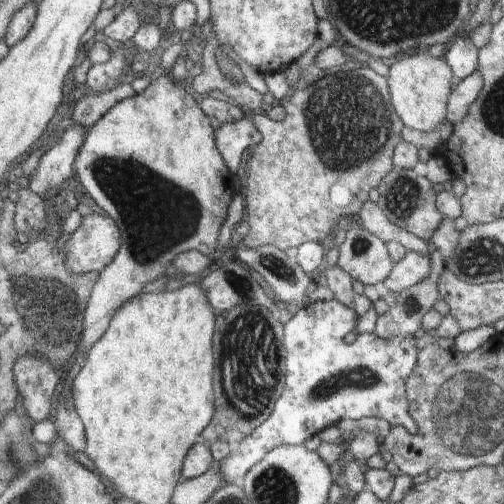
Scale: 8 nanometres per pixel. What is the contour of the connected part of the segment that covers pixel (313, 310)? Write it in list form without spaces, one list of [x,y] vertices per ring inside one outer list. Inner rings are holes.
[[[336,299],[330,301],[314,301],[309,303],[301,310],[298,310],[286,324],[284,324],[284,368],[286,368],[286,380],[284,381],[284,390],[280,393],[280,398],[274,402],[274,410],[272,410],[272,414],[268,415],[268,418],[260,424],[260,426],[256,426],[254,430],[252,430],[252,434],[250,436],[246,436],[240,444],[231,447],[231,451],[228,456],[222,459],[222,462],[218,464],[220,466],[220,478],[226,482],[226,485],[234,482],[239,482],[242,477],[247,473],[247,470],[250,470],[252,466],[254,466],[257,462],[260,462],[270,450],[274,450],[277,446],[280,445],[298,445],[303,444],[308,438],[312,438],[316,436],[319,432],[322,432],[324,428],[328,428],[328,426],[332,426],[332,424],[336,425],[338,420],[342,420],[342,418],[348,419],[361,419],[361,418],[369,418],[369,417],[377,417],[383,419],[385,422],[388,422],[392,425],[403,425],[409,424],[409,415],[408,415],[408,402],[406,401],[405,396],[405,381],[410,377],[412,370],[417,362],[417,352],[419,347],[416,345],[416,338],[414,336],[407,338],[394,338],[391,340],[385,340],[375,336],[374,333],[366,333],[360,334],[352,342],[352,344],[347,344],[344,341],[344,336],[348,334],[348,332],[355,330],[355,326],[357,324],[357,315],[352,307],[344,306],[344,304],[340,304]]]

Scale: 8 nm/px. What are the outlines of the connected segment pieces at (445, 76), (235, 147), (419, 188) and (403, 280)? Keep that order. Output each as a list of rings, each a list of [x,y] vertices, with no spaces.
[[[419,51],[391,60],[387,85],[389,88],[392,108],[398,114],[403,126],[420,132],[432,132],[445,120],[447,100],[450,96],[452,83],[458,82],[452,69],[444,57],[434,57],[430,52]]]
[[[246,116],[236,122],[222,122],[215,131],[216,148],[232,176],[236,175],[242,152],[261,141],[261,134]]]
[[[393,169],[384,179],[381,180],[381,184],[378,187],[380,192],[380,199],[377,204],[380,206],[384,215],[392,224],[408,231],[422,241],[429,243],[434,232],[444,216],[436,209],[437,194],[433,190],[432,184],[428,181],[428,178],[424,176],[418,176],[412,169]]]
[[[408,251],[402,261],[393,263],[392,271],[386,281],[382,282],[381,290],[390,289],[397,293],[410,289],[428,278],[432,271],[431,258],[428,255]]]

